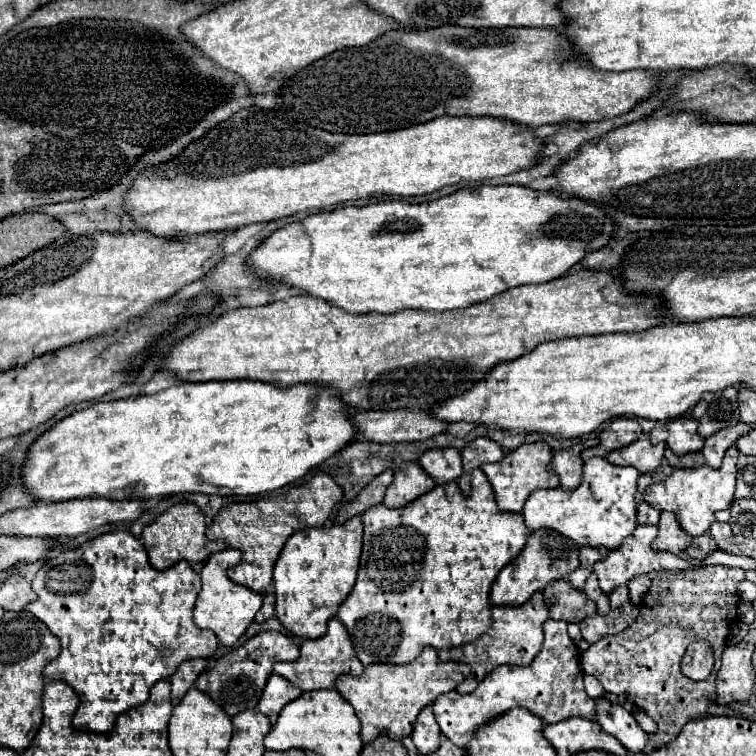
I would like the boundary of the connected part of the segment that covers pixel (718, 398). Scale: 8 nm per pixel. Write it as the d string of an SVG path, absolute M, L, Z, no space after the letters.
M726 387L718 393L706 393L692 409L692 417L700 421L698 433L702 437L710 437L718 429L732 427L740 421L736 389Z

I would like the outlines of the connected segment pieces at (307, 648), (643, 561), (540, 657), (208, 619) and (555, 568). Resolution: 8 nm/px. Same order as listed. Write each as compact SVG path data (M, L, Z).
M332 617L328 621L326 635L322 635L318 639L304 639L304 643L300 647L300 657L294 663L276 663L274 665L274 673L286 677L288 681L292 681L302 691L332 689L338 675L342 675L342 673L362 675L362 671L364 671L364 665L354 655L354 647L350 643L348 631L346 631L346 627L342 627L342 623L336 617Z
M638 525L634 535L630 539L626 539L626 543L622 543L618 549L612 549L606 559L594 563L594 573L598 575L600 589L604 593L610 593L618 585L626 585L634 575L642 575L642 573L652 573L652 571L659 570L681 571L694 569L692 563L688 563L688 561L672 553L654 553L652 551L652 541L656 539L656 533L658 533L656 525Z
M548 619L544 623L544 647L530 665L526 667L500 665L492 673L488 673L478 683L478 687L468 695L460 695L458 691L448 691L446 695L438 695L432 707L434 707L434 715L442 733L454 745L464 749L478 725L514 707L524 707L532 711L544 723L558 723L570 717L594 719L596 715L594 701L584 691L584 683L582 683L584 675L578 665L578 657L580 657L580 651L570 639L566 631L566 623Z
M224 549L224 551L216 551L210 555L210 559L206 561L206 567L200 573L202 589L198 593L196 607L194 607L194 623L200 629L214 631L216 637L220 639L220 643L226 647L232 647L240 639L240 635L248 629L250 621L254 619L254 615L262 607L262 595L260 593L250 591L248 587L230 581L226 575L228 567L238 565L240 559L242 559L242 553L238 549Z
M550 529L532 531L524 551L510 565L506 565L496 577L490 591L490 599L494 605L518 607L526 603L532 597L532 593L542 591L550 581L566 577L570 571L578 569L578 565L580 565L578 545L572 539L566 539L564 535L558 535L558 531L550 531Z

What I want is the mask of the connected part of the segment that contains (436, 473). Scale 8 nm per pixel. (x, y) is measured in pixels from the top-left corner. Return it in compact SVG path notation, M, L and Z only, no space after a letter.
M454 447L444 449L430 449L422 453L420 465L436 483L456 481L462 475L462 457L460 451Z

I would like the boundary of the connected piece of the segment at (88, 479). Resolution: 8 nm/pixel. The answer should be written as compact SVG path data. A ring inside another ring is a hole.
M206 381L206 383L184 383L178 387L164 389L154 395L130 397L110 403L94 403L82 411L76 411L58 423L54 423L48 431L44 431L26 451L26 461L22 465L20 481L22 489L32 497L34 503L38 501L68 501L68 499L84 499L84 497L106 497L106 499L150 499L160 495L178 495L178 493L204 493L204 495L260 495L276 491L300 477L304 477L312 467L324 463L336 451L346 447L352 439L356 429L350 423L350 413L346 413L344 403L334 391L310 385L296 385L290 389L274 389L262 381Z

